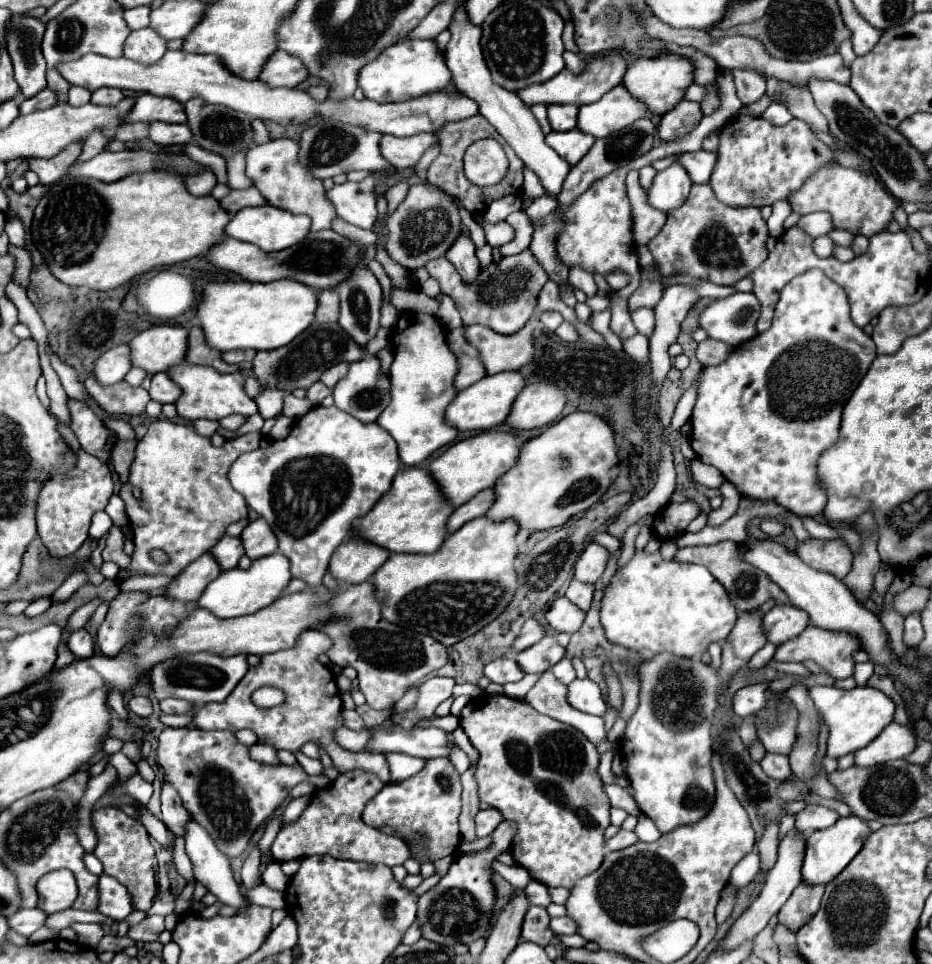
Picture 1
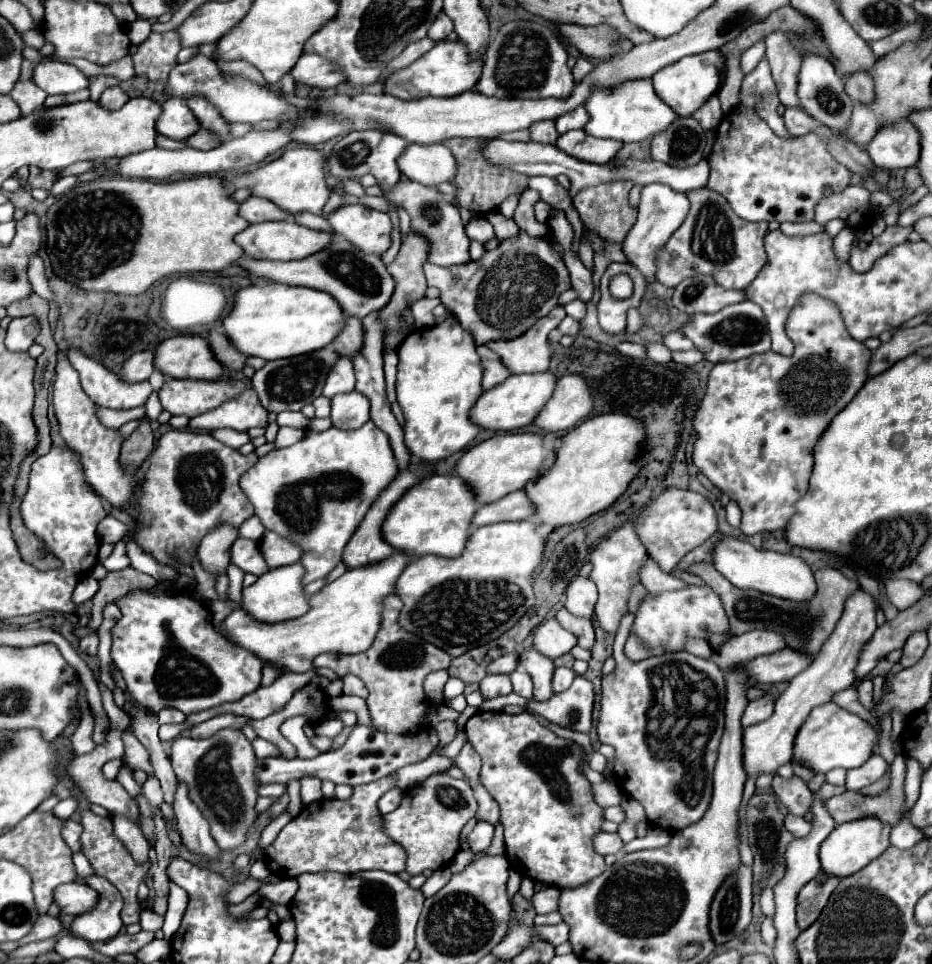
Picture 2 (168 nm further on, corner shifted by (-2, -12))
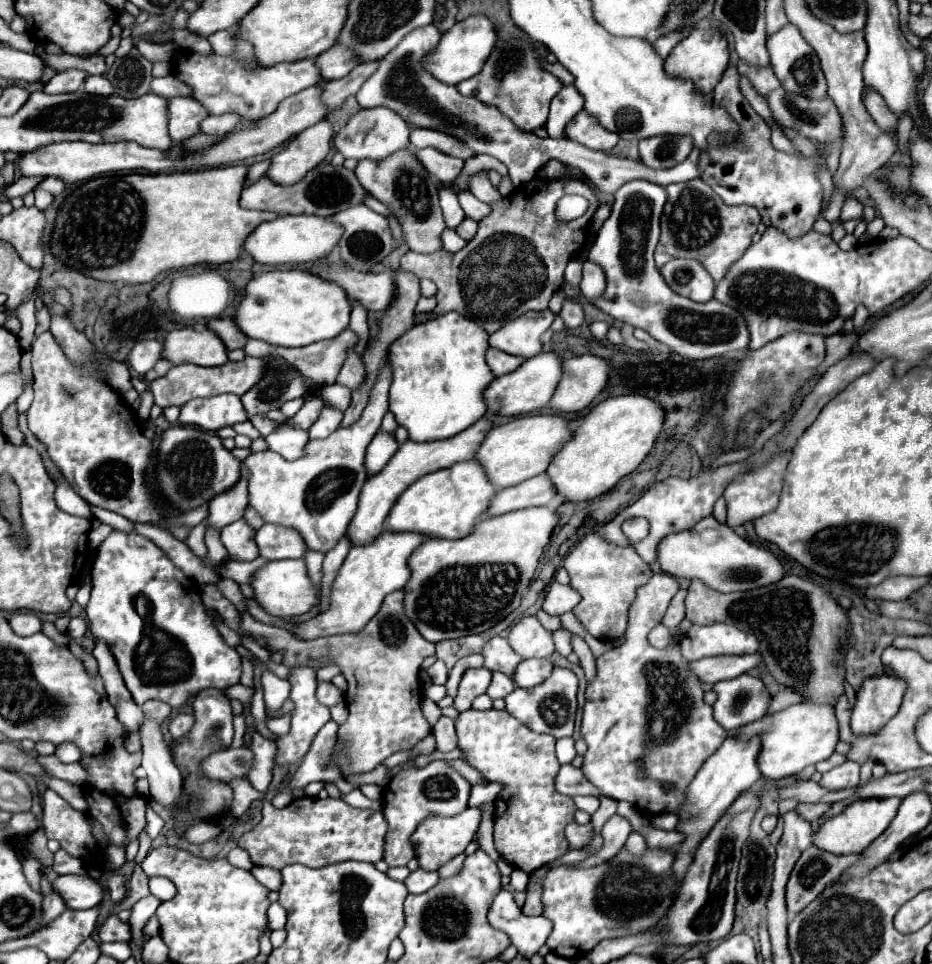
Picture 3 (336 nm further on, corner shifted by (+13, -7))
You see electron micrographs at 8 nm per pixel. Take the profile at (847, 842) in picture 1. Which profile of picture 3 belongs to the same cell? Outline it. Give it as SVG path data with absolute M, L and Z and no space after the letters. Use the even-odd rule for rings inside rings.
M888 797L888 799L858 799L850 803L840 815L828 819L816 833L814 843L816 847L830 851L830 853L862 853L878 835L886 831L886 827L892 823L892 819L898 813L902 799L900 797Z

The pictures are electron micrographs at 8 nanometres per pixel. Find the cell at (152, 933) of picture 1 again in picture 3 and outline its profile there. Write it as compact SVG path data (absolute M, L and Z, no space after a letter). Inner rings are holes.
M110 915L98 929L102 943L106 941L130 941L130 925L120 921L118 915Z

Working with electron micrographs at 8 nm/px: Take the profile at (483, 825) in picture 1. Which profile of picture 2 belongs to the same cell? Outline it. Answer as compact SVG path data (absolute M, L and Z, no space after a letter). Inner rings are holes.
M477 822L473 832L469 834L469 846L473 852L481 852L487 850L491 846L493 840L493 824L487 822Z

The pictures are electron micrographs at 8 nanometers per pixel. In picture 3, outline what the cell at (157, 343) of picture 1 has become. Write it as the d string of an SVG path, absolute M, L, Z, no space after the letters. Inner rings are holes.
M182 327L168 333L162 357L174 365L194 363L202 367L216 367L228 361L228 349L210 329L196 331L194 327Z

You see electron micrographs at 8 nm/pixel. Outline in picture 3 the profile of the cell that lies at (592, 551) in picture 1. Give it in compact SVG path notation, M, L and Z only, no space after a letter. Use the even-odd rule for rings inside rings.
M554 581L548 587L546 599L542 603L542 609L548 615L562 615L562 613L572 611L578 601L580 601L580 595L574 589L570 589L570 585L560 585L558 581Z

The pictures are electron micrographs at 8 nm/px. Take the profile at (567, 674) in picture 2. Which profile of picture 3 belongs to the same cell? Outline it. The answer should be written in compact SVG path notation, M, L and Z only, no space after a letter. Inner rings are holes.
M526 659L516 667L512 679L518 687L536 687L548 677L548 673L552 673L552 669L554 665L550 659Z

